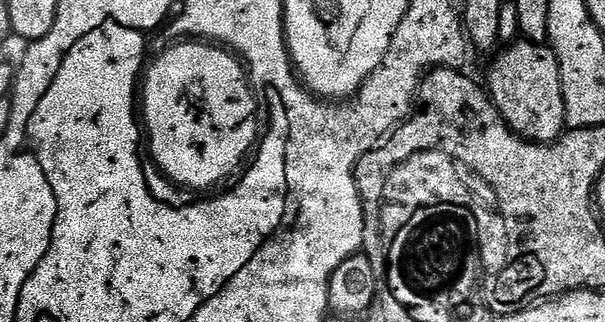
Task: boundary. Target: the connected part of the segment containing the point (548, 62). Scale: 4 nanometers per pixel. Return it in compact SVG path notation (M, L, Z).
M523 38L509 43L505 48L508 48L505 52L495 53L496 61L493 62L492 69L488 72L486 88L492 97L492 103L500 109L500 115L512 127L513 132L537 144L551 144L566 128L558 58L547 43L534 44L531 40Z

